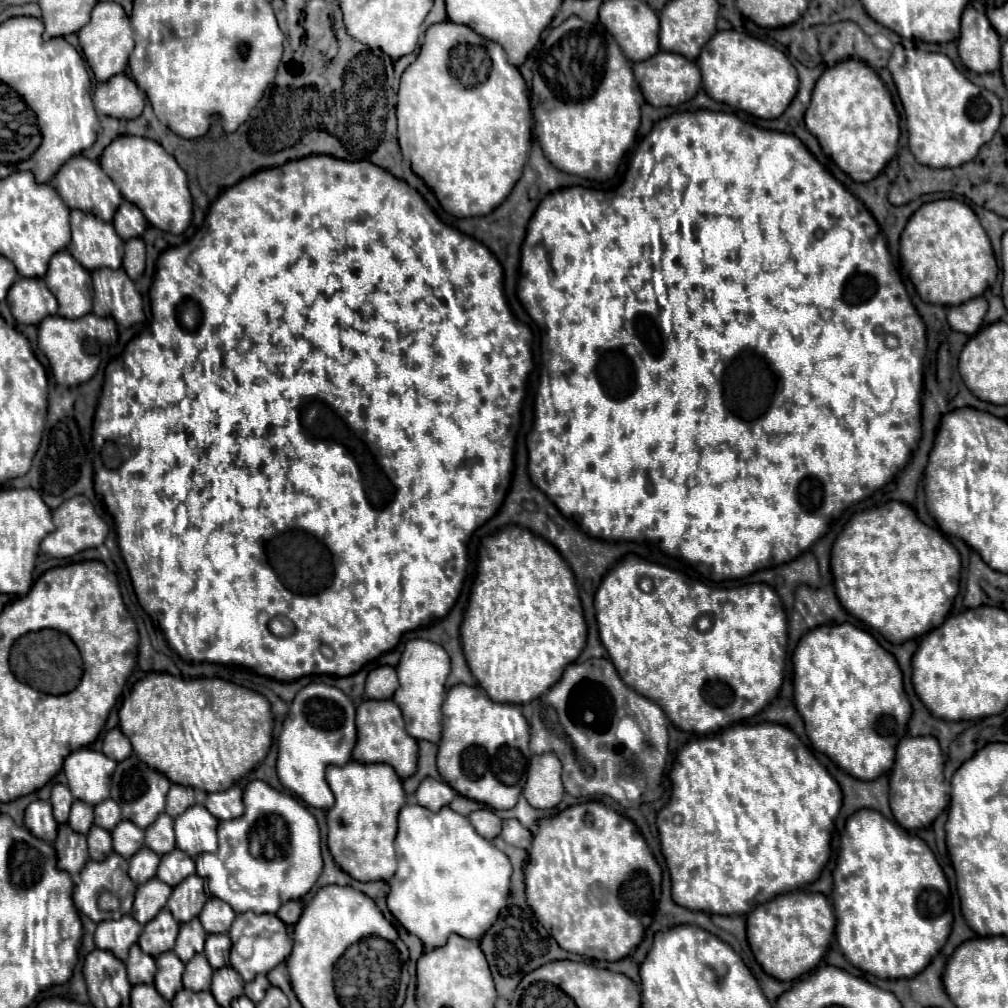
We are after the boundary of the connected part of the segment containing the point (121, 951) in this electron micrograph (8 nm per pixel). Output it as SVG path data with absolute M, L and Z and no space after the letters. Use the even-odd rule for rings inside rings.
M123 915L121 919L101 921L95 931L95 945L97 949L111 951L121 961L127 959L129 947L137 943L143 925L139 925L131 915Z

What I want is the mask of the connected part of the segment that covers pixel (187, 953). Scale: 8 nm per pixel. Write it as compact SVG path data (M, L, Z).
M197 919L189 921L187 925L181 925L181 929L179 929L179 941L175 943L173 953L183 963L187 963L195 953L203 951L205 939L207 939L207 931L201 927L201 923Z

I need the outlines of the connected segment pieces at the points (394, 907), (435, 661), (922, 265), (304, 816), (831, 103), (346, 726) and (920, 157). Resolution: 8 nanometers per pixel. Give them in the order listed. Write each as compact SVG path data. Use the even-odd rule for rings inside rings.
M405 805L399 813L399 831L395 839L397 853L397 873L389 881L389 909L395 919L413 935L421 939L425 951L445 945L451 933L457 933L465 939L479 941L497 921L499 911L507 903L509 885L511 885L511 861L499 851L491 841L479 837L467 817L455 813L449 807L443 807L439 813L431 813L421 805Z
M415 639L405 645L405 651L401 655L399 667L399 689L395 691L393 701L399 705L407 733L415 739L425 739L431 743L437 743L441 739L443 729L443 715L441 715L441 703L445 699L445 679L449 675L449 657L441 645L435 645L433 641ZM437 707L439 707L439 719L437 719ZM439 733L439 737L437 737Z
M955 199L931 201L913 213L901 233L901 265L919 297L937 305L961 305L975 299L997 279L997 261L985 229L973 209Z
M263 781L245 783L243 803L243 817L223 821L219 825L219 851L203 853L195 859L197 875L207 879L209 893L213 897L219 897L221 901L227 901L235 909L235 913L277 913L281 905L289 901L299 901L303 895L307 895L323 871L319 825L297 797L281 793Z
M841 61L819 77L805 113L805 125L817 137L823 153L855 181L877 177L897 151L899 117L891 95L879 75L863 61Z
M311 683L293 699L279 735L277 775L283 787L301 797L307 805L331 809L335 803L325 781L325 769L327 765L345 765L351 761L351 751L357 741L355 715L357 707L353 701L341 689L325 683Z
M901 44L895 46L889 59L889 71L893 75L893 81L899 91L901 103L907 113L907 129L909 129L909 151L915 155L915 159L921 165L929 167L959 167L967 161L971 161L979 149L993 139L993 135L999 129L1001 123L1001 103L999 99L983 89L973 85L969 79L965 79L951 59L943 53L926 52L917 47L907 49Z

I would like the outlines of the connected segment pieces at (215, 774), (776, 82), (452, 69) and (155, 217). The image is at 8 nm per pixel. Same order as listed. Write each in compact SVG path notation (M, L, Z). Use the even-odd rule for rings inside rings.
M149 673L145 679L137 681L133 685L133 691L129 694L129 699L124 699L121 709L119 709L119 727L125 733L125 737L131 741L135 755L147 763L151 769L163 773L171 783L183 785L183 787L193 787L199 789L203 793L215 793L215 791L223 791L229 789L231 785L235 785L239 779L243 779L247 773L251 773L263 759L265 759L265 747L269 751L271 747L271 733L273 733L273 717L271 717L271 705L269 701L245 687L239 687L235 683L229 681L221 681L221 679L193 679L193 681L185 681L181 677L173 677L169 673Z
M717 31L697 59L703 87L715 101L747 111L759 119L777 119L797 93L797 71L783 51L737 31Z
M453 21L427 29L419 57L401 75L397 93L399 133L405 133L413 171L433 189L441 207L455 217L481 217L499 207L523 173L531 147L531 95L499 43Z
M121 135L109 147L105 147L99 163L111 177L111 181L115 181L123 197L129 203L137 205L153 227L173 235L181 235L189 227L193 217L193 201L187 175L175 161L175 157L169 155L157 141Z

